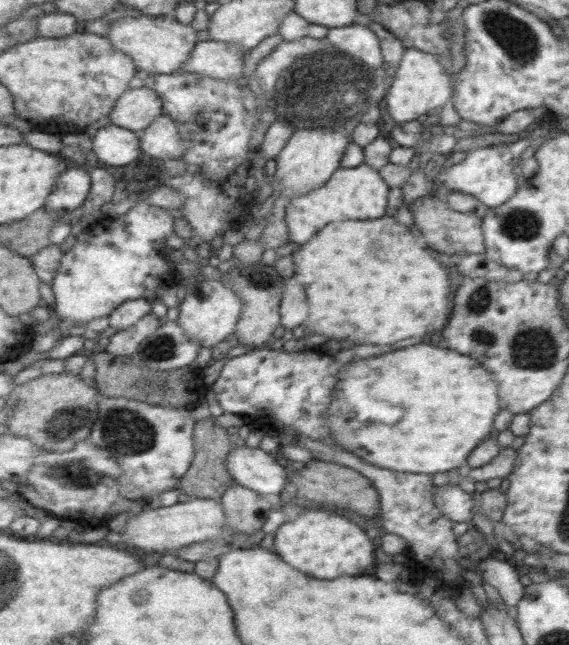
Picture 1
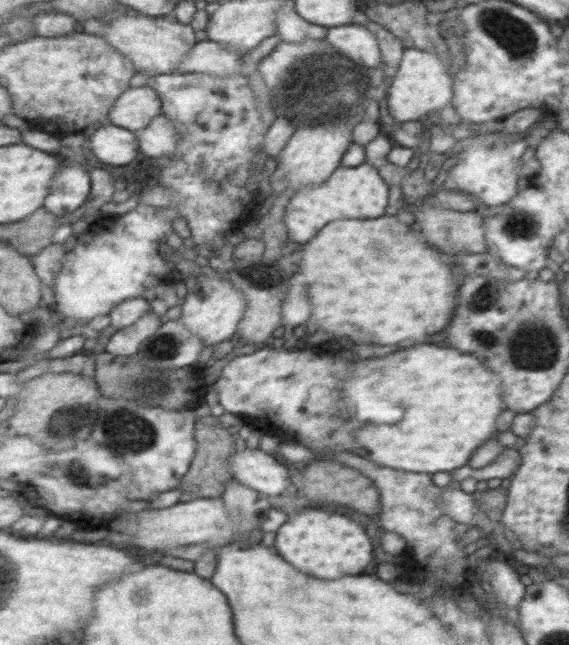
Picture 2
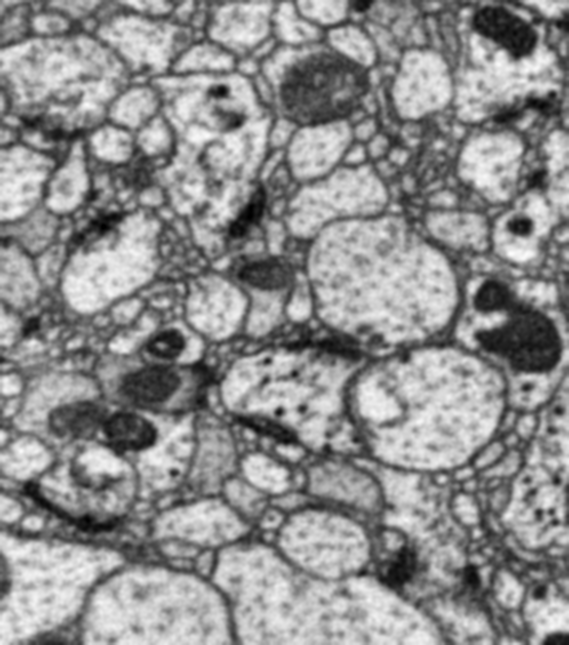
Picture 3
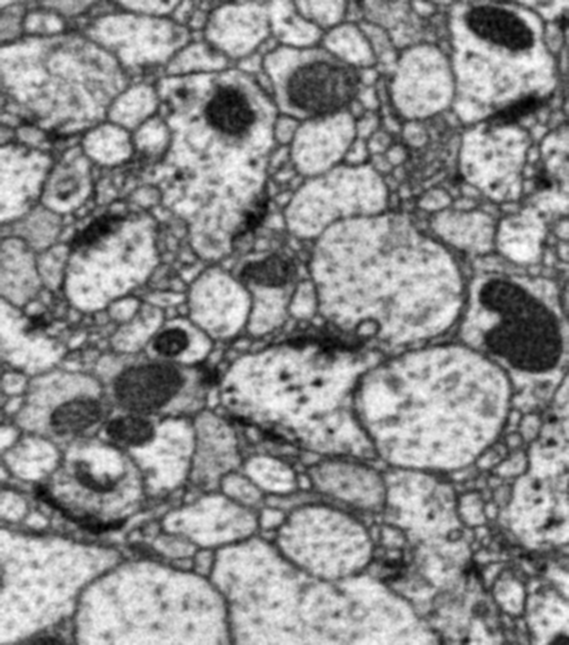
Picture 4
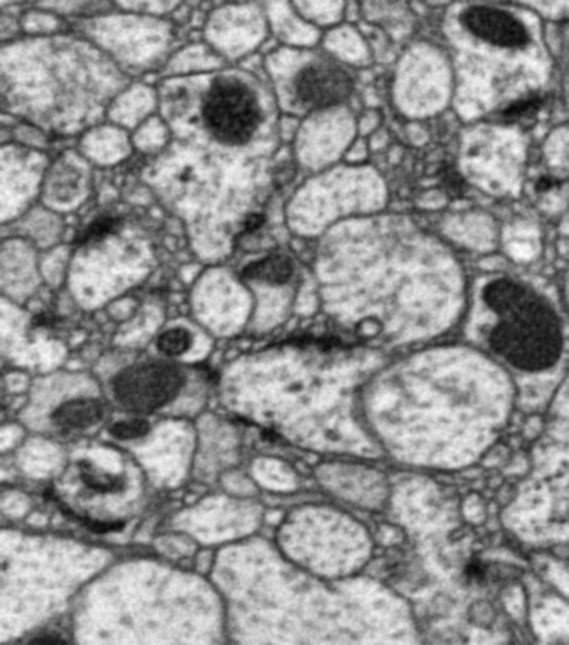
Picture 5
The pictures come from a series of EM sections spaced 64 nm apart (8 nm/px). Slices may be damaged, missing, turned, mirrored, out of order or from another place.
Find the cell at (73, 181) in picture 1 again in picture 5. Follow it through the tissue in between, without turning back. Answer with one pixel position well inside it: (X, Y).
(66, 200)

